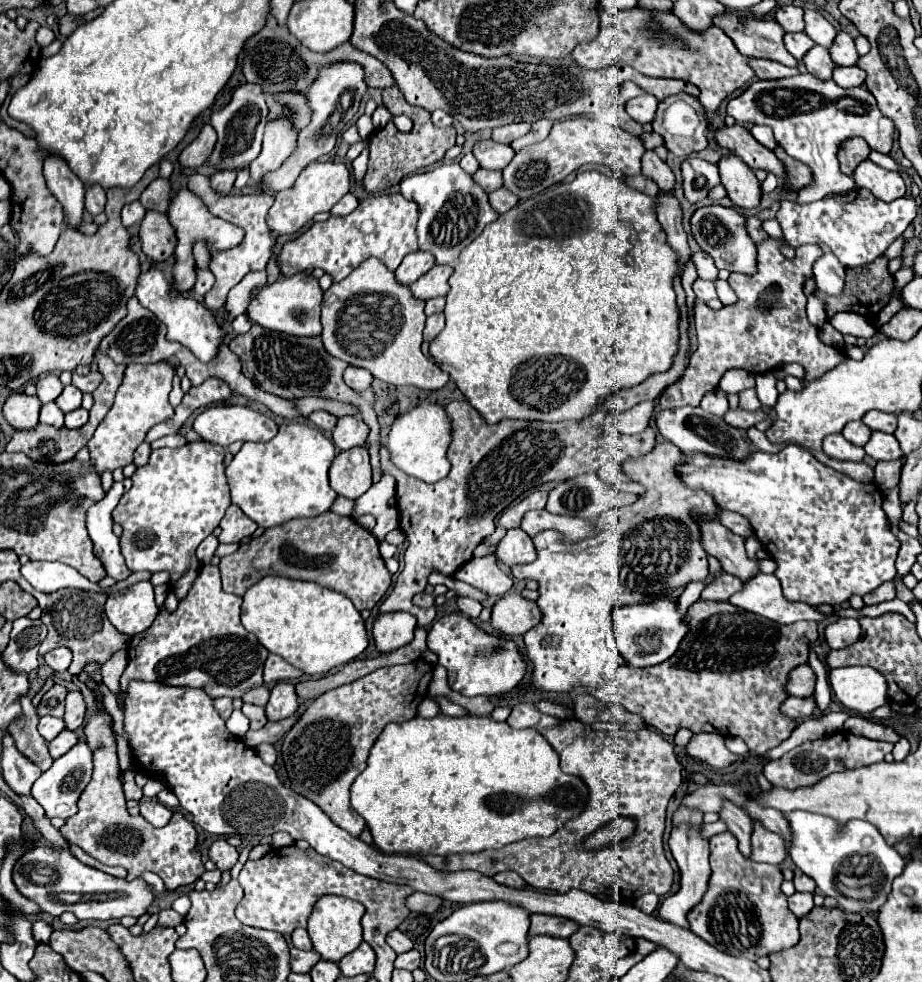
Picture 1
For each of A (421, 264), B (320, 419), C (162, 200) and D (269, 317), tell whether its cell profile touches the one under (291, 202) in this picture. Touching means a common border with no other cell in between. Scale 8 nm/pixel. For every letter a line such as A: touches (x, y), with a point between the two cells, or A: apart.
A: apart
B: apart
C: apart
D: apart

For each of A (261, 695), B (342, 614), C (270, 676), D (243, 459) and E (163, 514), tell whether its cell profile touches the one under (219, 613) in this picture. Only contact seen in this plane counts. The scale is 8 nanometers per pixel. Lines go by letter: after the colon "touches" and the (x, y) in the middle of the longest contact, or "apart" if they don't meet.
A: touches (252, 688)
B: touches (249, 630)
C: touches (262, 667)
D: apart
E: touches (192, 584)

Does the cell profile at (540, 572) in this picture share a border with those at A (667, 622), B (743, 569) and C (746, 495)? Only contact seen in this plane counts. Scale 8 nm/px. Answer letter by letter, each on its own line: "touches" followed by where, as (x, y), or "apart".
A: touches (626, 605)
B: touches (701, 533)
C: touches (690, 487)

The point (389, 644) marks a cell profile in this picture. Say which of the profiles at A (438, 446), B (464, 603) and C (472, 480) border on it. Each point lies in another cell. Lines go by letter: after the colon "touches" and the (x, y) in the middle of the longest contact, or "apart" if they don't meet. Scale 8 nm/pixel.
A: apart
B: apart
C: touches (395, 612)

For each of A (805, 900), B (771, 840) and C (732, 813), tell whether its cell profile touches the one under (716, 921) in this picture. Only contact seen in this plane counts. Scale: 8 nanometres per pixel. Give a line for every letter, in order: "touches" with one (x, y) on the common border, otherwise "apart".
A: touches (790, 909)
B: touches (763, 862)
C: touches (738, 843)

